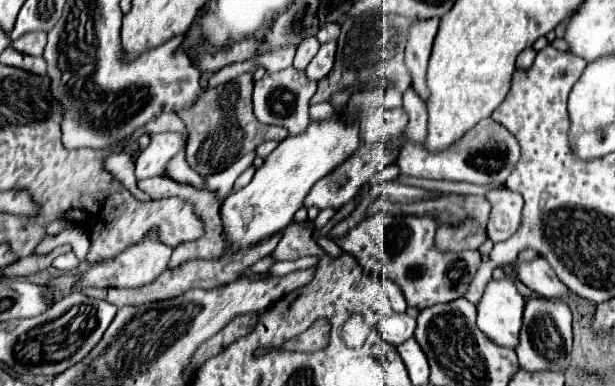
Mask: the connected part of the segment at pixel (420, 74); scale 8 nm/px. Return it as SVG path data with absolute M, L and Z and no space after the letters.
M439 18L415 20L409 32L407 48L405 48L405 64L413 78L413 90L423 102L427 102L427 96L429 96L425 74L427 74L427 62L431 56L431 46L437 34L437 26L439 26Z

